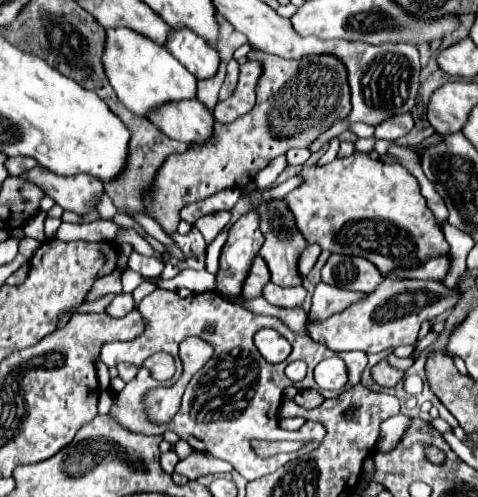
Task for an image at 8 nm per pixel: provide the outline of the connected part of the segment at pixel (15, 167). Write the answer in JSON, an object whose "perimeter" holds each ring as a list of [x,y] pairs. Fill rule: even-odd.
{"perimeter":[[[9,157],[7,159],[7,169],[11,175],[21,175],[21,173],[27,173],[29,169],[37,167],[37,161],[33,157]]]}

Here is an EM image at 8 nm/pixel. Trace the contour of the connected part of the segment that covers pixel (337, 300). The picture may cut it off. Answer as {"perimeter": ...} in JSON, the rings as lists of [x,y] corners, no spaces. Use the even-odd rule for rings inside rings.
{"perimeter":[[[319,283],[313,293],[313,305],[309,311],[309,319],[325,319],[333,313],[341,313],[341,309],[347,309],[355,301],[361,301],[365,293],[353,293],[353,291],[341,291],[335,287],[329,287],[325,283]]]}

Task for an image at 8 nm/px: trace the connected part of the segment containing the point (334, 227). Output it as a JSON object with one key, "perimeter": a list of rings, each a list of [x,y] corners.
{"perimeter":[[[353,153],[351,157],[337,157],[327,165],[303,165],[299,177],[301,185],[285,197],[285,203],[307,243],[317,243],[331,253],[367,257],[383,275],[393,273],[393,269],[413,269],[423,265],[433,253],[449,251],[443,231],[425,205],[419,181],[403,165],[387,165],[379,159],[369,159],[365,153]]]}

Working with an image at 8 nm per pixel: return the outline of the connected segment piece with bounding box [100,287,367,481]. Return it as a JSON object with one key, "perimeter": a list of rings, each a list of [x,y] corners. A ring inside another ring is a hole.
{"perimeter":[[[157,287],[151,295],[147,295],[141,301],[139,311],[147,319],[145,333],[133,341],[106,343],[100,352],[101,360],[108,367],[113,367],[113,364],[117,364],[117,362],[129,362],[141,367],[139,373],[135,375],[135,379],[131,379],[123,391],[115,393],[115,415],[113,415],[113,419],[123,423],[123,427],[127,427],[127,429],[131,427],[131,431],[135,431],[135,423],[139,423],[139,433],[143,433],[143,435],[145,433],[147,435],[163,435],[167,431],[173,431],[183,441],[187,441],[193,449],[205,451],[205,453],[211,453],[215,457],[229,461],[233,465],[233,469],[239,475],[243,475],[247,481],[269,475],[269,473],[277,471],[285,461],[289,461],[289,453],[277,455],[271,459],[259,459],[253,453],[253,449],[249,447],[251,439],[289,441],[289,431],[285,435],[285,431],[281,431],[279,423],[277,423],[277,413],[279,413],[279,405],[283,401],[283,389],[285,387],[295,385],[297,389],[317,389],[323,397],[337,397],[341,391],[323,391],[317,387],[317,383],[313,379],[313,367],[325,357],[341,355],[341,359],[347,365],[347,375],[349,375],[349,381],[343,387],[343,391],[345,391],[345,389],[351,389],[353,385],[359,383],[359,375],[367,365],[365,353],[357,353],[357,351],[333,353],[333,351],[325,349],[323,345],[317,345],[311,337],[295,335],[289,327],[285,327],[275,317],[257,315],[257,313],[247,311],[241,305],[227,303],[219,293],[191,293],[189,297],[181,299],[175,291],[167,291],[167,289]],[[207,327],[213,327],[213,333],[207,333]],[[263,327],[271,327],[271,329],[279,331],[291,343],[293,349],[283,363],[269,363],[257,351],[257,347],[253,343],[253,335]],[[189,335],[203,335],[215,347],[215,355],[189,381],[185,395],[183,395],[183,401],[181,401],[181,409],[177,411],[173,421],[167,425],[153,425],[151,427],[145,421],[145,417],[141,417],[141,395],[147,389],[157,387],[157,381],[153,379],[151,371],[143,367],[143,361],[149,359],[153,353],[159,353],[159,351],[173,355],[177,371],[175,371],[173,379],[169,379],[165,385],[175,383],[181,375],[181,361],[179,361],[177,349],[179,349],[179,343]],[[297,359],[305,361],[309,365],[309,371],[307,371],[307,377],[303,381],[293,383],[291,379],[285,377],[283,369],[287,367],[287,363],[297,361]]]}

